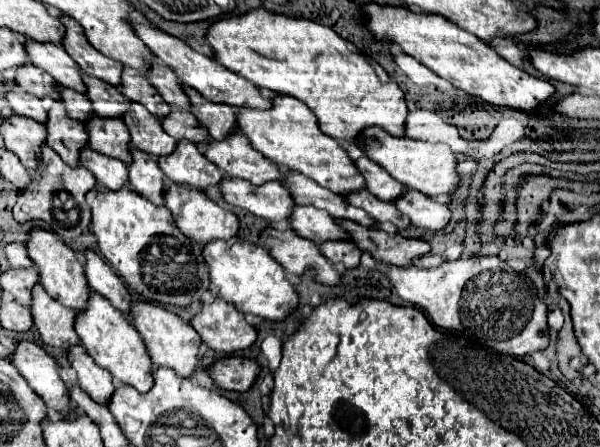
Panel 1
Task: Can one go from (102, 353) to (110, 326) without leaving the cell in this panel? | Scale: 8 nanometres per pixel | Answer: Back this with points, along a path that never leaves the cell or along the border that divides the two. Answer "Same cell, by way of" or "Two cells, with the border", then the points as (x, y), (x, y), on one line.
Same cell, by way of (107, 340)

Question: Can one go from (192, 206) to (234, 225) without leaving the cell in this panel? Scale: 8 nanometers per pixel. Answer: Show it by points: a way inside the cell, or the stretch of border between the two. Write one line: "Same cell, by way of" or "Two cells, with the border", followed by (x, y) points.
Same cell, by way of (209, 212), (226, 233)

